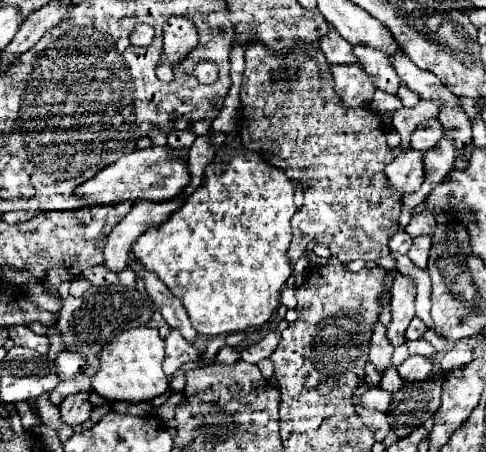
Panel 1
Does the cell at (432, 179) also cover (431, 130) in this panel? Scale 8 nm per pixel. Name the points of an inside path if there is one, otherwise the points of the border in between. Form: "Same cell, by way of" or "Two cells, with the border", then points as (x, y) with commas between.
Two cells, with the border (425, 152), (428, 152), (430, 149), (436, 148), (436, 145), (439, 144), (440, 139), (444, 137), (444, 133), (446, 131)

